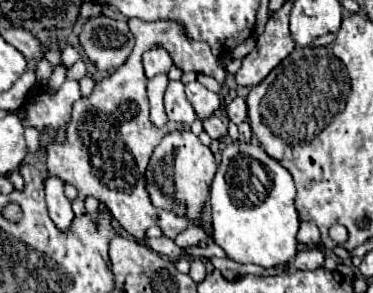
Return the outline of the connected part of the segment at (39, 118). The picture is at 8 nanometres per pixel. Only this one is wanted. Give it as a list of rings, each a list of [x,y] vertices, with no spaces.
[[[66,80],[58,90],[46,86],[34,86],[24,104],[24,128],[36,128],[38,132],[50,128],[66,128],[70,122],[70,110],[80,98],[80,86],[76,80]]]

